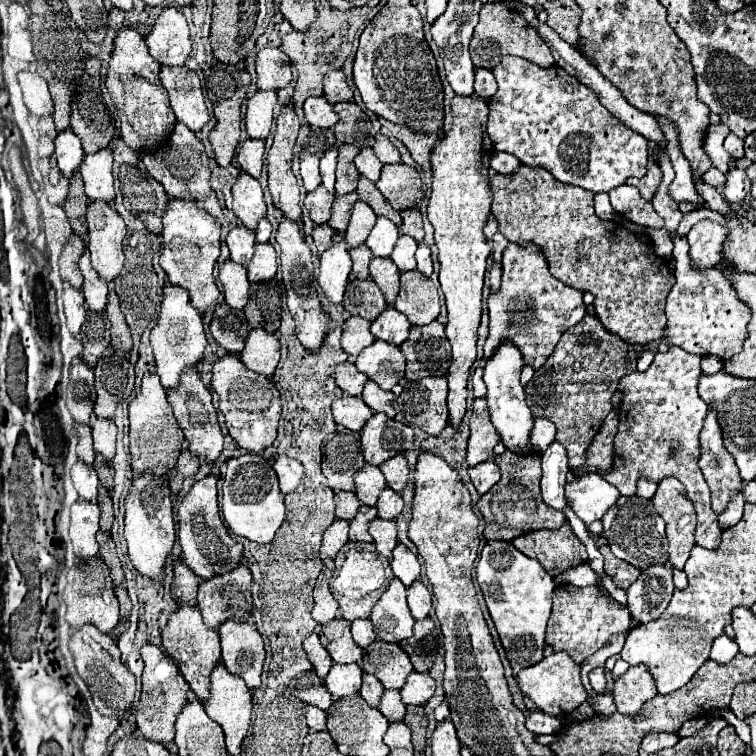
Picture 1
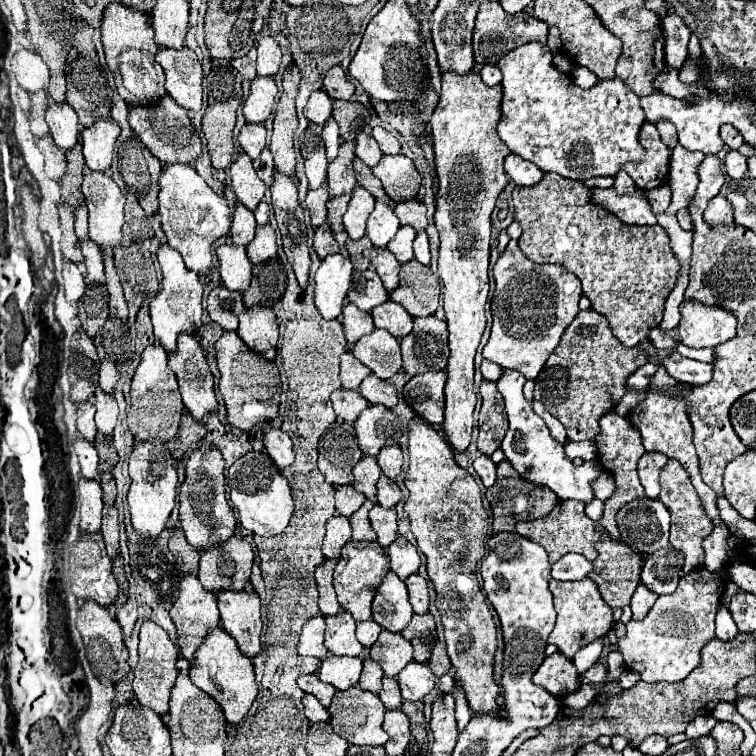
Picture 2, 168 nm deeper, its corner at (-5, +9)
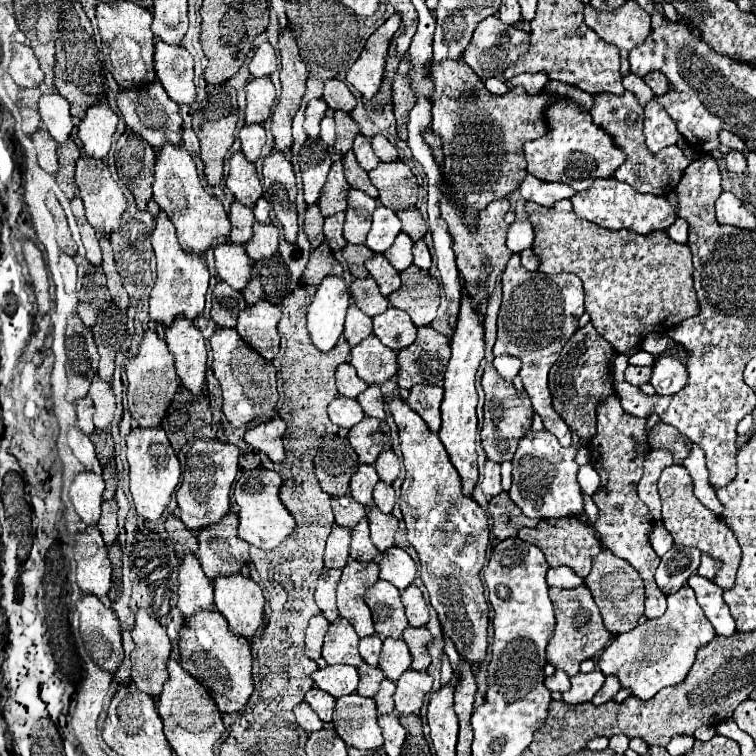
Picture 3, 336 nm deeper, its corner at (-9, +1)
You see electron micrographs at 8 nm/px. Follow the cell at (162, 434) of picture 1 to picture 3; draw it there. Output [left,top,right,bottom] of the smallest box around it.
[126,332,180,428]

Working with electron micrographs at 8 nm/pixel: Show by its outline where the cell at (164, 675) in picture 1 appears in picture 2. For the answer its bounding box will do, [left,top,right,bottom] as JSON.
[134,620,178,714]

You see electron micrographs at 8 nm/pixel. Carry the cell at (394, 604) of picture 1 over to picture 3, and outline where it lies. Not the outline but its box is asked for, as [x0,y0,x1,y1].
[364,580,408,638]

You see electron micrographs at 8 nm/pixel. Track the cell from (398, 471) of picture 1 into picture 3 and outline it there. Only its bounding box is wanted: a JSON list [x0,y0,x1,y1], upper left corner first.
[374,450,400,484]

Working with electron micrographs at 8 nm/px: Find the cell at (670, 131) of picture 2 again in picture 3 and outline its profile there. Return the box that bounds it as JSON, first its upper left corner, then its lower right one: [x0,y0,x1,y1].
[644,98,680,152]

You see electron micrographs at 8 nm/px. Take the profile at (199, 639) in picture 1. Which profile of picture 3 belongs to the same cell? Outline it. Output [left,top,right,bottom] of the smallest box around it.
[178,554,214,620]

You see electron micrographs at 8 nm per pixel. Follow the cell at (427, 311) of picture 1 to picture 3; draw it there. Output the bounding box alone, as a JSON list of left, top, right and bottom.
[388,264,440,326]

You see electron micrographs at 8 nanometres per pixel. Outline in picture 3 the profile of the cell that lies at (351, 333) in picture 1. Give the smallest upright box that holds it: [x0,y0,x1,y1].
[344,304,372,346]

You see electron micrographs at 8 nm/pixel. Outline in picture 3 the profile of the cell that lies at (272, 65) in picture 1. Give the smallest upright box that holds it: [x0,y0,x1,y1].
[250,42,278,78]

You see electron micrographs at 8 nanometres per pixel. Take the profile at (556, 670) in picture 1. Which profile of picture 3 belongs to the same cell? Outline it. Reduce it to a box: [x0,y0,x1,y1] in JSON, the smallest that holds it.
[544,670,572,692]

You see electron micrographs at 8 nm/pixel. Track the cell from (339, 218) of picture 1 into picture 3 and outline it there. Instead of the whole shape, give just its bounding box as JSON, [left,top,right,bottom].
[324,212,346,252]

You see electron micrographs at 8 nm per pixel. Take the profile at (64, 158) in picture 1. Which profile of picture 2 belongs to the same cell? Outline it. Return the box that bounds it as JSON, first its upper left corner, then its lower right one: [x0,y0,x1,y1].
[46,102,78,150]

